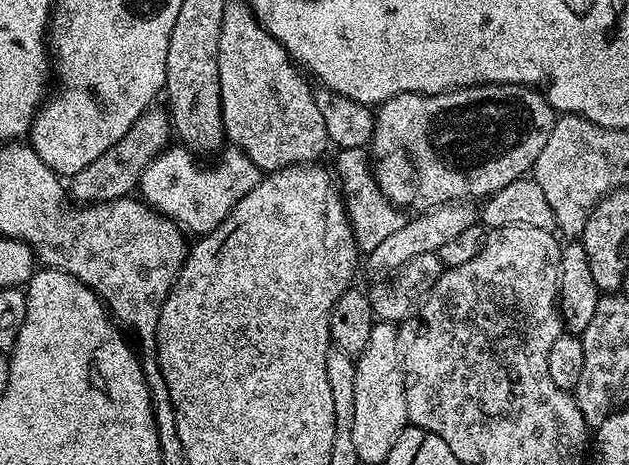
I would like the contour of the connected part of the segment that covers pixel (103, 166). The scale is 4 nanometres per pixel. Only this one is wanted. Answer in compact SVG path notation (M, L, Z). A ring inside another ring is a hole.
M157 110L144 111L135 125L131 125L131 129L127 129L127 133L123 133L123 137L119 137L119 141L115 141L115 145L111 145L107 153L103 153L103 157L95 157L95 161L91 161L87 169L79 169L79 173L71 176L71 195L78 199L78 204L109 203L112 199L124 199L132 192L129 191L132 187L134 190L140 184L141 174L147 169L147 165L170 146L169 135L171 137L174 134L169 111Z

